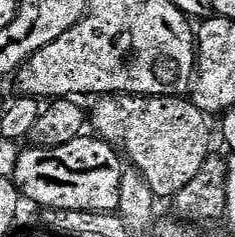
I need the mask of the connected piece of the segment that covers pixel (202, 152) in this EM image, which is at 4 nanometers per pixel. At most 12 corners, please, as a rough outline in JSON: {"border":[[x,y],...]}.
{"border":[[111,94],[88,124],[173,199],[210,156],[180,96]]}

